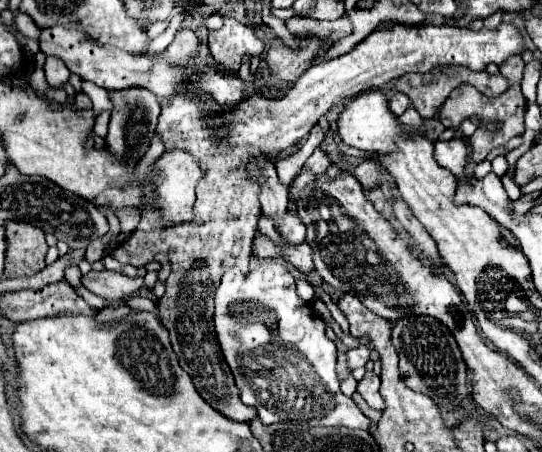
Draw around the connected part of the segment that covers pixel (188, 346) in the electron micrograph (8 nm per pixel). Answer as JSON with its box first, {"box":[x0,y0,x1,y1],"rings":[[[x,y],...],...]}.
{"box":[112,23,524,423],"rings":[[[388,23],[380,25],[376,31],[372,31],[362,43],[358,43],[350,53],[340,55],[330,61],[322,61],[318,65],[312,65],[296,83],[294,87],[282,97],[282,99],[264,99],[262,95],[252,95],[244,103],[238,105],[238,109],[228,111],[224,107],[218,107],[210,97],[206,95],[176,95],[170,97],[168,103],[162,105],[162,113],[158,119],[156,133],[164,139],[166,149],[184,149],[190,155],[194,155],[200,161],[200,167],[206,171],[204,179],[196,187],[196,203],[194,203],[194,223],[184,223],[178,227],[168,227],[168,229],[158,229],[154,223],[158,221],[158,213],[144,213],[140,227],[130,235],[128,241],[118,245],[112,251],[112,257],[120,263],[128,263],[134,267],[142,267],[144,263],[152,261],[154,255],[164,253],[168,261],[172,263],[172,271],[166,283],[166,295],[158,301],[158,311],[160,317],[170,331],[170,341],[172,347],[178,355],[180,367],[192,377],[196,391],[202,395],[202,399],[214,407],[218,413],[224,417],[238,421],[238,423],[250,423],[258,411],[254,407],[248,407],[240,401],[240,391],[236,387],[234,375],[222,355],[222,349],[216,339],[214,331],[214,293],[220,285],[220,279],[228,267],[240,267],[242,275],[248,275],[248,263],[252,257],[252,239],[258,227],[258,219],[262,215],[260,203],[258,203],[258,185],[252,183],[246,175],[246,163],[254,157],[264,153],[268,159],[274,159],[282,149],[298,143],[302,137],[310,133],[310,129],[318,123],[318,119],[336,103],[342,103],[370,87],[380,87],[408,71],[414,73],[426,73],[436,65],[466,65],[474,71],[482,71],[488,63],[502,65],[510,55],[520,55],[524,51],[524,41],[522,35],[518,33],[516,27],[502,23],[498,29],[480,29],[472,31],[466,27],[448,27],[448,25],[422,25],[422,27],[410,27],[410,25],[400,25],[400,23]]]}

